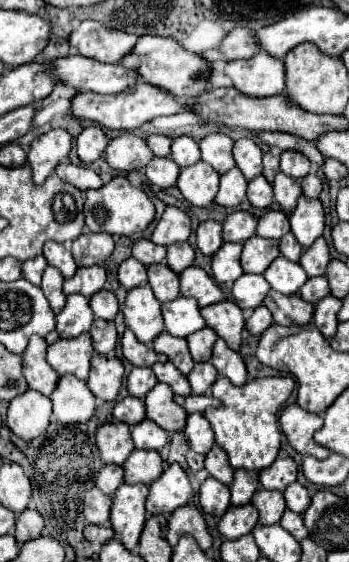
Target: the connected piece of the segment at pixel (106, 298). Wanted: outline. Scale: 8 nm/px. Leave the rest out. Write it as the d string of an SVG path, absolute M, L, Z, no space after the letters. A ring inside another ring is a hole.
M100 290L90 298L90 306L96 318L102 320L114 320L116 312L118 312L118 300L110 290Z

